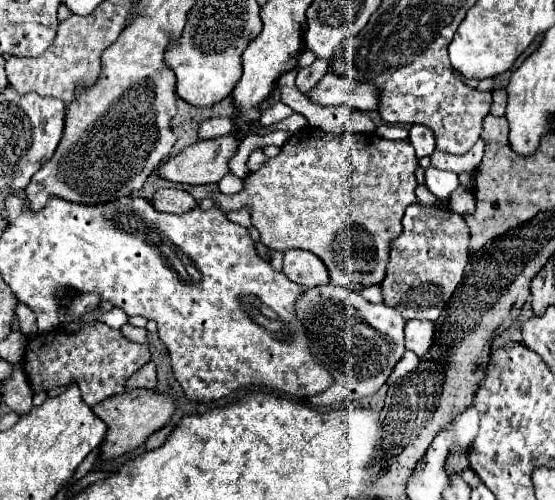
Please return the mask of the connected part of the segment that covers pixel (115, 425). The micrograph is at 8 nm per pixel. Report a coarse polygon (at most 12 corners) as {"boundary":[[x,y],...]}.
{"boundary":[[134,389],[92,411],[108,431],[100,459],[136,451],[162,429],[172,399]]}

